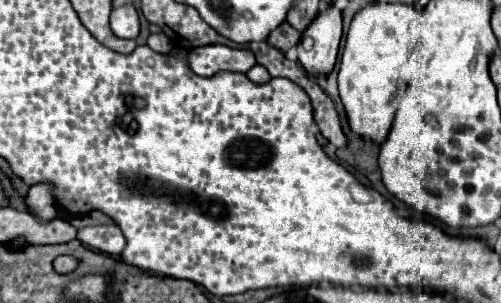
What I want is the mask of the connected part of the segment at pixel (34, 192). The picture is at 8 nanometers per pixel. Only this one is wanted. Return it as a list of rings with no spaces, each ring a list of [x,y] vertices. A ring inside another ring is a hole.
[[[44,182],[34,184],[28,190],[26,202],[28,202],[30,210],[40,214],[42,218],[56,218],[58,216],[56,204],[54,204],[54,188],[52,188],[52,184],[44,184]]]

